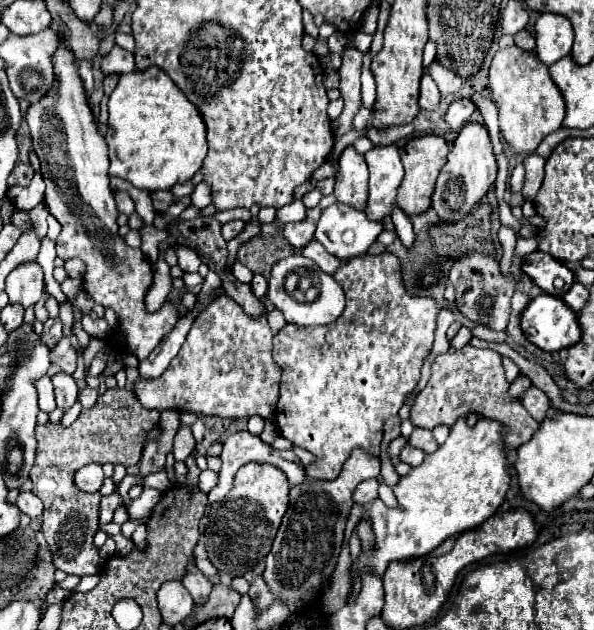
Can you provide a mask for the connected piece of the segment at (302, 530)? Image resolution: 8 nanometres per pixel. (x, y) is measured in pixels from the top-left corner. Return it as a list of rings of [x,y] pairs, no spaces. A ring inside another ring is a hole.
[[[353,449],[353,455],[345,461],[339,477],[333,481],[311,481],[293,485],[289,491],[289,509],[269,555],[265,557],[265,581],[275,595],[275,599],[287,603],[291,613],[299,613],[317,591],[321,591],[323,577],[329,577],[335,571],[341,543],[345,537],[345,523],[351,511],[351,495],[357,483],[379,477],[381,459],[369,455],[367,451]]]

